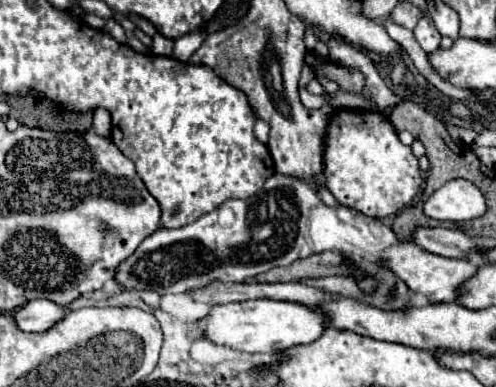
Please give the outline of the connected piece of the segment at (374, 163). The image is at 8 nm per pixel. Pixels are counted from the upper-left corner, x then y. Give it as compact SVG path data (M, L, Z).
M334 109L324 135L324 175L326 187L338 203L352 205L354 209L360 209L364 215L374 219L396 215L396 211L400 211L412 201L412 197L422 185L422 171L412 149L398 139L396 129L386 115L368 109Z

